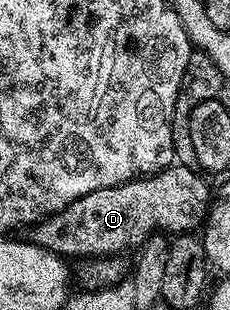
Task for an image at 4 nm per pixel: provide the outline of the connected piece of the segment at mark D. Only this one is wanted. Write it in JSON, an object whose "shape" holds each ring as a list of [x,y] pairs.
{"shape":[[[173,165],[161,172],[151,176],[137,177],[127,183],[105,189],[93,190],[85,197],[71,202],[65,209],[51,215],[34,226],[32,242],[41,248],[47,248],[56,255],[64,258],[108,258],[125,253],[123,251],[143,246],[148,239],[152,238],[158,231],[165,229],[171,235],[188,234],[198,230],[206,220],[210,206],[213,201],[213,191],[209,189],[208,180],[197,172],[182,165]]]}

